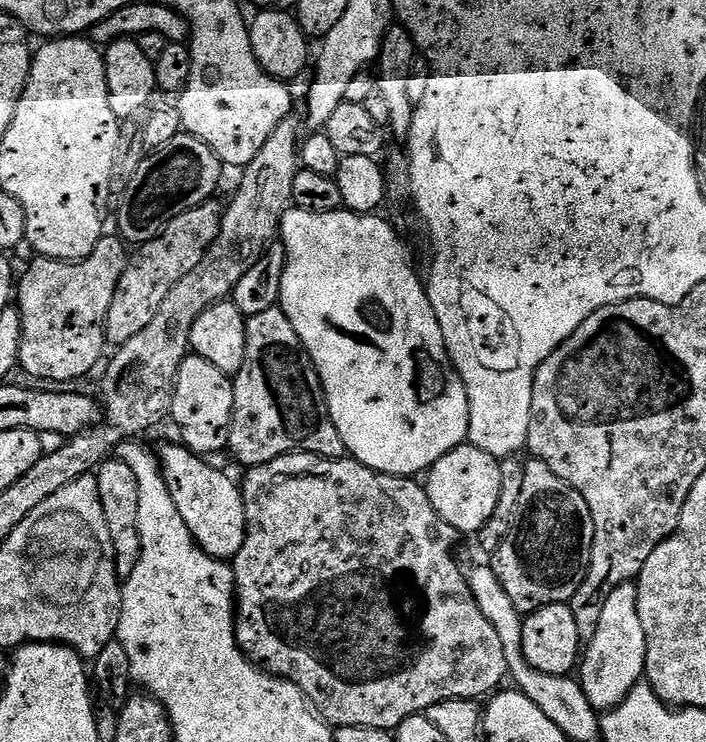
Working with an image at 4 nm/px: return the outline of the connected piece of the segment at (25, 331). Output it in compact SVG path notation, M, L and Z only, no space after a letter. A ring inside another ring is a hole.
M105 234L94 246L85 260L52 260L49 256L36 256L28 264L24 273L19 273L14 288L14 307L22 318L22 342L20 343L20 362L18 368L34 378L48 379L50 382L73 383L85 379L92 370L94 362L105 355L106 337L104 323L110 314L110 302L114 302L114 290L128 269L130 248L119 235Z

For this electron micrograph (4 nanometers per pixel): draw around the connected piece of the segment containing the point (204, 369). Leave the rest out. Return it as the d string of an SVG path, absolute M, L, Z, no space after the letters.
M189 354L182 362L176 379L176 389L172 399L171 423L176 423L180 431L179 439L185 448L205 458L211 452L224 452L228 446L228 435L234 414L233 381L218 366L206 362L206 358Z

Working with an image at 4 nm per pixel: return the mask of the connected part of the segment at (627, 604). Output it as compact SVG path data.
M623 584L610 594L610 598L606 598L606 606L602 606L598 630L594 630L594 638L587 641L578 664L578 679L590 706L603 714L617 708L626 694L645 679L645 666L646 630L642 630L642 621L638 618L636 585Z

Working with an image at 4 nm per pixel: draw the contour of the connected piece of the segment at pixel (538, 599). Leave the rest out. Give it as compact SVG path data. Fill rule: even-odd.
M535 458L524 465L522 474L522 498L518 498L517 522L512 532L502 542L502 546L494 553L494 567L498 574L498 582L502 582L502 590L506 590L510 602L522 614L537 612L542 606L551 604L568 604L573 594L582 586L586 578L586 570L590 566L590 554L594 542L594 522L590 518L590 506L586 506L586 498L578 490L574 490L546 462Z

